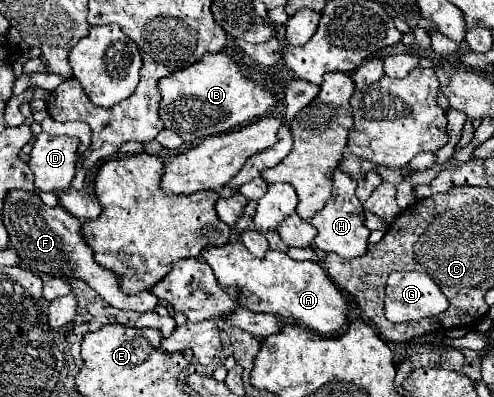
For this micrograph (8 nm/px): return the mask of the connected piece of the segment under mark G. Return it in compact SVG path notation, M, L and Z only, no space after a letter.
M394 272L388 278L384 302L390 322L416 322L448 308L438 284L422 272Z

